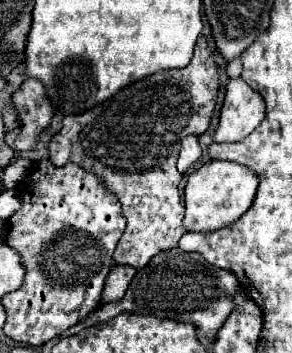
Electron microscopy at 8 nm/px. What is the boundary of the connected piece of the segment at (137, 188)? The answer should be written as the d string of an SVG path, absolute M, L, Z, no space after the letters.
M201 36L197 40L195 56L189 66L185 66L183 70L159 70L151 76L137 80L135 84L125 86L113 98L101 102L99 106L83 114L65 116L63 128L49 142L51 164L57 164L57 166L65 166L67 162L81 164L81 168L85 168L87 172L101 176L107 188L113 190L119 202L123 204L127 228L113 254L113 260L117 264L129 264L141 270L153 258L153 254L177 246L179 238L187 232L187 228L183 226L185 204L181 194L177 192L181 174L177 172L175 162L179 156L179 144L185 136L189 134L199 136L209 130L211 118L217 106L217 94L219 94L217 62L205 36Z

